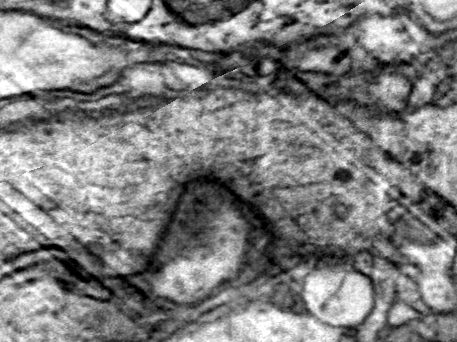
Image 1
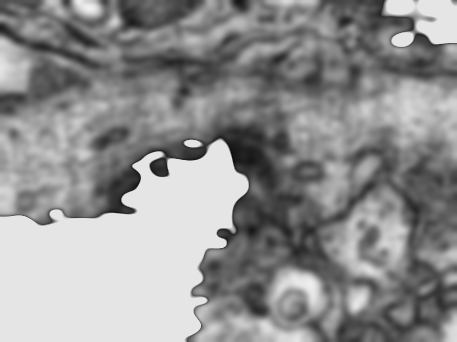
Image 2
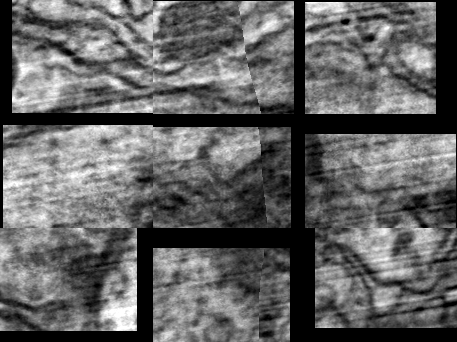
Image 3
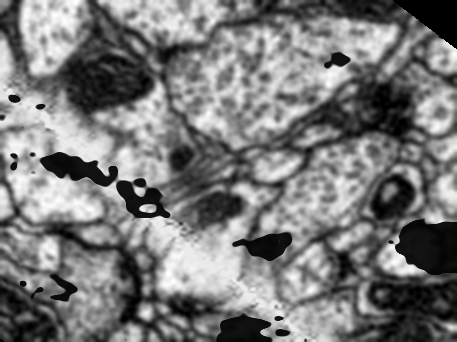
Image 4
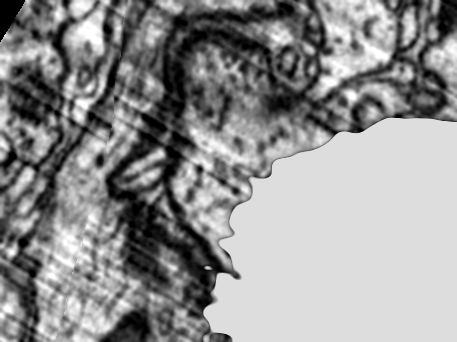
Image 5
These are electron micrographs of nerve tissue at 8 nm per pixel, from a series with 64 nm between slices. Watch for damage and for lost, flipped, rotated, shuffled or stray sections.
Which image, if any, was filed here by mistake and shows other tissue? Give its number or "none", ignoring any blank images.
4

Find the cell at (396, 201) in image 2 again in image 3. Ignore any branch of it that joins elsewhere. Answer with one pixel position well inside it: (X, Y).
(398, 245)

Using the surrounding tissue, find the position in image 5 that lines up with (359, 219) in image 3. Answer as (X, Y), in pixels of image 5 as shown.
(300, 29)

